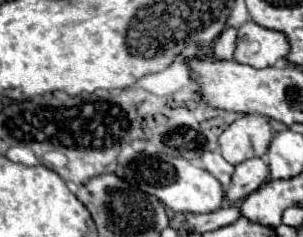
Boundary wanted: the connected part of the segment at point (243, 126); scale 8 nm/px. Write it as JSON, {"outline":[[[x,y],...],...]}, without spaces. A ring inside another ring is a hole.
{"outline":[[[246,114],[234,120],[220,136],[220,154],[238,164],[254,156],[264,156],[272,140],[272,128],[260,114]]]}

